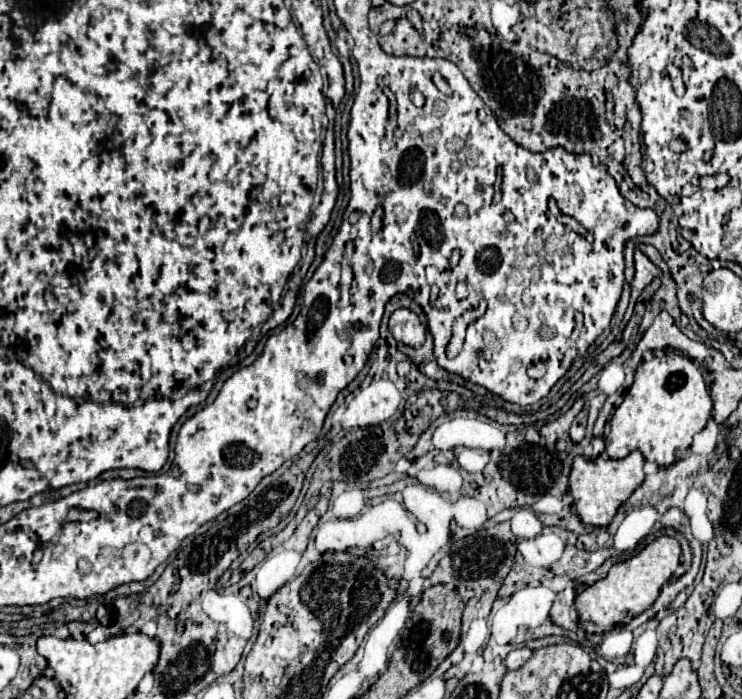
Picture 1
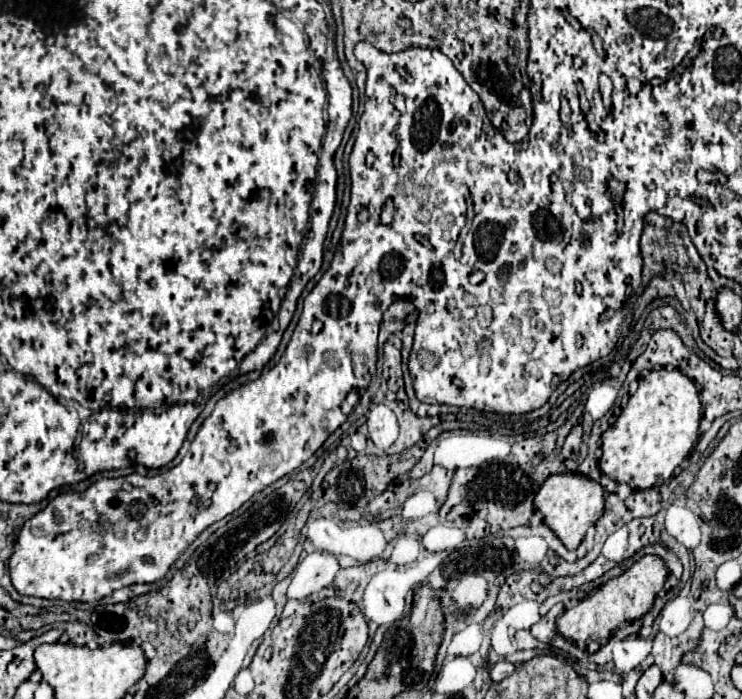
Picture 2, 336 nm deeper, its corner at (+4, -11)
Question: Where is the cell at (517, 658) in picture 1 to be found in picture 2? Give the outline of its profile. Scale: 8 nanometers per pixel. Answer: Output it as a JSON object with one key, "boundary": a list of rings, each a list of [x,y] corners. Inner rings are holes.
{"boundary":[[[503,660],[503,662],[499,662],[499,664],[495,664],[495,666],[491,668],[491,680],[493,680],[493,682],[501,682],[501,680],[509,678],[509,676],[513,674],[513,670],[515,670],[515,666],[513,666],[511,662]]]}

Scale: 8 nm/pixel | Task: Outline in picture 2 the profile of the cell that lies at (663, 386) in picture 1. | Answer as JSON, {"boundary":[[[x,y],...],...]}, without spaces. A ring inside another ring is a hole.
{"boundary":[[[653,370],[639,380],[639,388],[635,394],[629,396],[625,408],[621,410],[619,418],[611,428],[607,428],[601,436],[601,450],[603,456],[599,460],[601,472],[607,474],[615,482],[627,482],[635,490],[653,488],[659,480],[673,476],[673,470],[687,458],[691,448],[695,448],[699,438],[699,422],[701,422],[701,400],[699,392],[691,378],[687,378],[679,370]]]}

